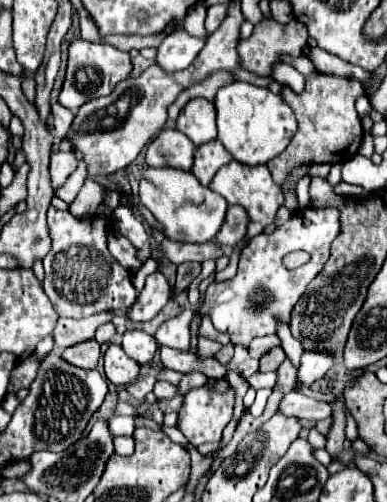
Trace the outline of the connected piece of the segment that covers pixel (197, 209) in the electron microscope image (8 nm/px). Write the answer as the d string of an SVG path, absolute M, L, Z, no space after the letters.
M161 167L147 169L139 185L141 203L153 213L153 217L163 225L165 237L181 243L209 243L217 237L229 203L209 187L203 187L191 171Z

